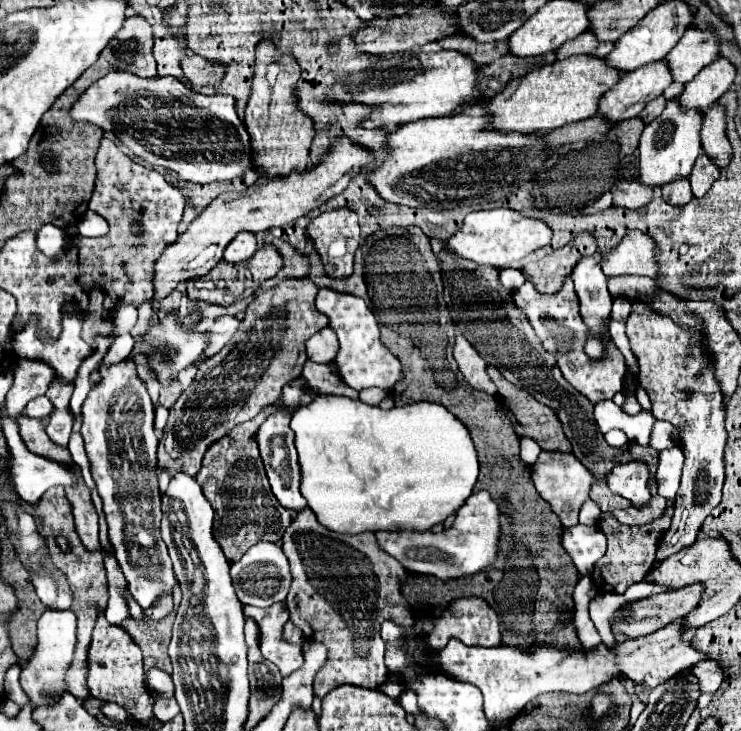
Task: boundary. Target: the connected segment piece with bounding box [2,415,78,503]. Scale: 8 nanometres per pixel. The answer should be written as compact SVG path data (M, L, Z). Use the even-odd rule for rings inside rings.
M2 415L2 431L6 435L6 441L8 441L8 447L10 447L10 453L12 453L12 481L14 481L14 489L18 491L18 495L28 501L28 503L36 503L40 499L40 495L50 489L50 487L74 487L74 483L78 483L78 475L74 473L72 467L66 467L66 463L54 463L52 459L46 459L46 457L40 457L40 455L34 455L26 449L26 445L22 443L22 437L18 433L18 423L6 419Z

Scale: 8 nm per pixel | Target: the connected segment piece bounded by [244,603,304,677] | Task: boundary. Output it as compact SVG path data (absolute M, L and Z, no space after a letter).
M284 603L260 609L244 605L244 615L252 615L260 627L260 651L266 659L278 665L282 677L292 675L304 663L302 649L282 641L282 625L288 621L288 609Z

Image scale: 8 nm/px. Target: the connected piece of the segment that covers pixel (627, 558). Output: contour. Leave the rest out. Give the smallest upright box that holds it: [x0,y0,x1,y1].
[594,503,672,593]

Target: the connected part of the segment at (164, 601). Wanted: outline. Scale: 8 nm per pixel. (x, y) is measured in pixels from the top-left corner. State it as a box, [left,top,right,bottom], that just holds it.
[144,595,172,621]

